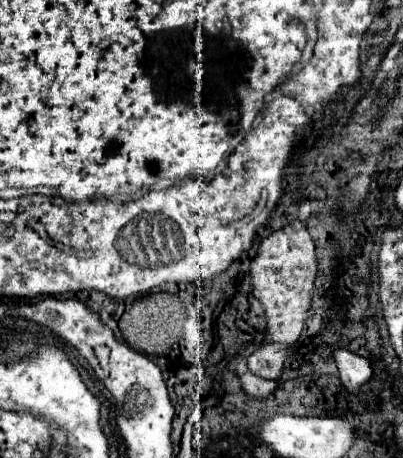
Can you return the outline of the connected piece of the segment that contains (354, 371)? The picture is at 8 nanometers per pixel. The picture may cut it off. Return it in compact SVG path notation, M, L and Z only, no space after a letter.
M334 349L334 361L340 373L340 381L348 391L360 391L362 385L372 377L370 361L348 349Z

